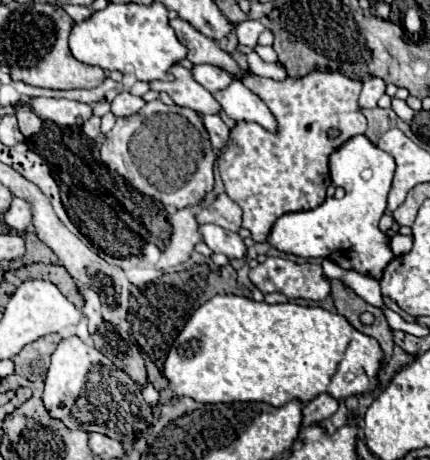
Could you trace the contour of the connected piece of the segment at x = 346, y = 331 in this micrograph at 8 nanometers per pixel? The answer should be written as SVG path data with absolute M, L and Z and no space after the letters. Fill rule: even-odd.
M222 294L222 296L214 296L212 300L204 302L200 308L196 308L196 312L190 316L188 324L182 328L180 336L176 336L168 356L166 356L166 362L164 362L164 376L168 378L168 386L170 390L176 394L176 396L190 396L194 398L196 402L202 402L202 404L218 404L218 402L248 402L248 400L256 400L256 402L268 402L272 406L284 406L286 402L290 400L302 400L302 402L308 402L312 400L314 396L322 394L322 392L328 392L330 396L342 400L342 398L348 398L348 396L356 396L356 394L364 394L364 392L370 392L378 386L378 368L380 368L380 358L382 358L382 350L378 346L378 342L362 332L358 332L356 328L350 326L350 322L346 320L346 316L342 314L330 314L328 310L320 308L320 306L298 306L298 304L266 304L266 302L256 302L252 298L244 298L244 296L234 296L234 294ZM340 368L340 388L332 388L332 382L334 382L334 376Z

